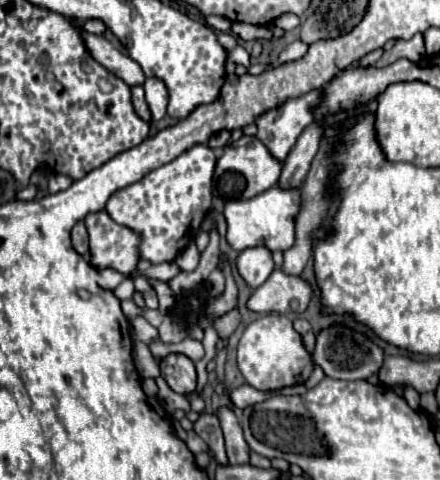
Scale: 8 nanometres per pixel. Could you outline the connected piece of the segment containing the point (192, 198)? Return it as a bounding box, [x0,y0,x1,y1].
[106,145,216,265]

